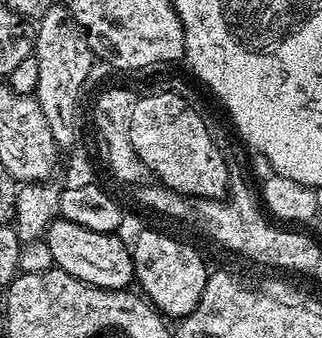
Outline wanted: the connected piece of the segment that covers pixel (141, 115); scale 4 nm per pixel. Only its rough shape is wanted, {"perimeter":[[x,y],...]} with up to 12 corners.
{"perimeter":[[172,91],[141,94],[138,157],[178,194],[223,200],[224,151]]}

